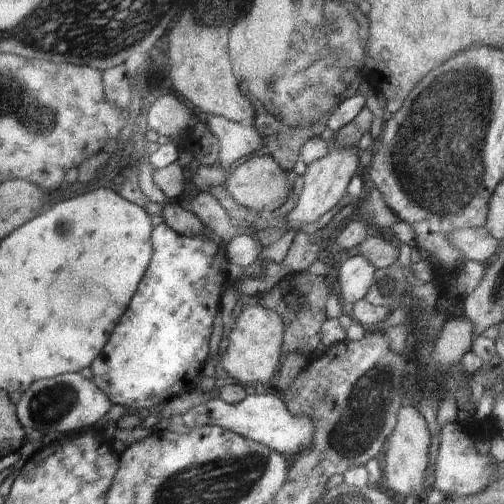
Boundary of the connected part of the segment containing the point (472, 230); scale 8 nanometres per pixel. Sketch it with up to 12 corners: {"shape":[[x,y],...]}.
{"shape":[[485,226],[448,236],[465,260],[485,265],[500,246]]}

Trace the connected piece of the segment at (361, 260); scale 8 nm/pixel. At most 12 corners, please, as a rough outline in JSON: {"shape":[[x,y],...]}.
{"shape":[[362,254],[340,266],[333,283],[342,303],[365,298],[376,266]]}

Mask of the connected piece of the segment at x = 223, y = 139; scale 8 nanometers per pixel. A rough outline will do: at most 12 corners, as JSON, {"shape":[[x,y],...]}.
{"shape":[[210,115],[207,124],[220,144],[219,164],[252,154],[264,136],[253,122]]}

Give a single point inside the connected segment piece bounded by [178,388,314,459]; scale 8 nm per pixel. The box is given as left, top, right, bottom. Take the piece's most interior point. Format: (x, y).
(263, 417)

